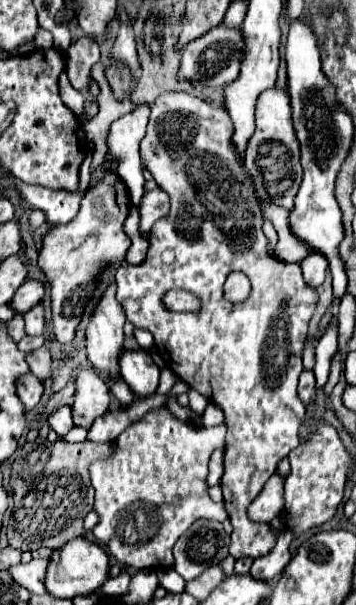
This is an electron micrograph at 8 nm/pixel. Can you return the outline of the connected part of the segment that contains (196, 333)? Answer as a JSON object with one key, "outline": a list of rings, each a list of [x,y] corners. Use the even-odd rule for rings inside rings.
{"outline":[[[163,92],[151,106],[147,134],[141,142],[141,158],[159,188],[169,194],[171,212],[151,230],[147,260],[139,266],[119,266],[117,300],[135,328],[153,334],[159,356],[167,364],[175,364],[169,368],[223,410],[229,426],[225,474],[221,478],[225,510],[233,524],[229,552],[233,558],[265,556],[275,546],[275,538],[267,524],[255,524],[247,518],[247,506],[275,474],[279,460],[297,448],[301,440],[299,430],[305,422],[305,404],[297,396],[297,382],[303,372],[301,356],[307,342],[309,320],[317,304],[317,292],[305,284],[299,264],[283,262],[267,252],[267,236],[263,232],[265,216],[255,196],[253,182],[233,148],[233,124],[225,108],[211,106],[207,100],[189,92]],[[233,270],[245,272],[251,280],[253,290],[247,302],[231,304],[223,296],[223,284]],[[171,288],[193,292],[201,302],[199,312],[167,310],[163,296]]]}

